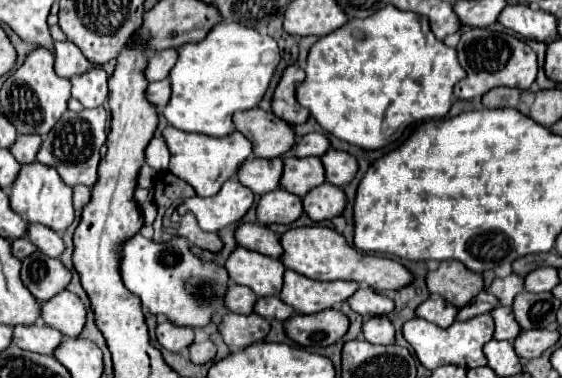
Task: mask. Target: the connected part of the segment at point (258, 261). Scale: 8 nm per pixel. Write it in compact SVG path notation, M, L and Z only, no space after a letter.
M239 246L225 262L225 268L235 284L251 288L257 296L279 296L281 292L285 266L277 258Z

